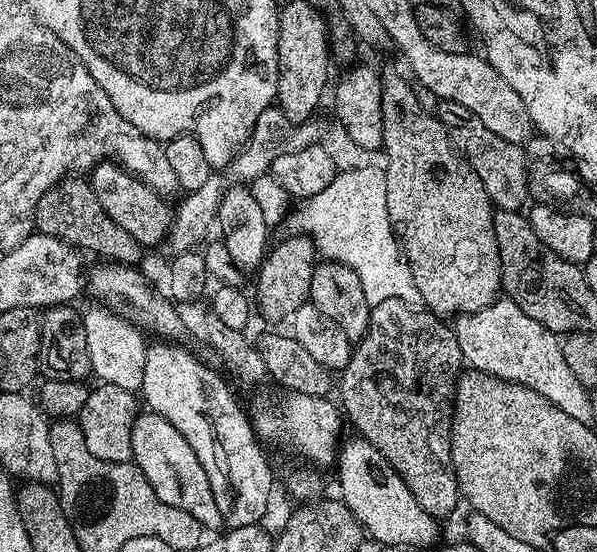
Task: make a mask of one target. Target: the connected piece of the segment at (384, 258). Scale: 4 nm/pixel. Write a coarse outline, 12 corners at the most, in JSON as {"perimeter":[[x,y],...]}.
{"perimeter":[[380,166],[338,170],[287,227],[355,269],[369,304],[418,302]]}

